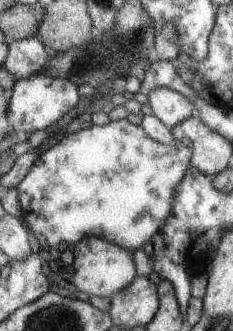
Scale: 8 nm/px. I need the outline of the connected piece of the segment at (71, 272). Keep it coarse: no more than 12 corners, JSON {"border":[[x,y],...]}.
{"border":[[97,236],[71,246],[61,276],[111,297],[138,275],[133,251]]}

